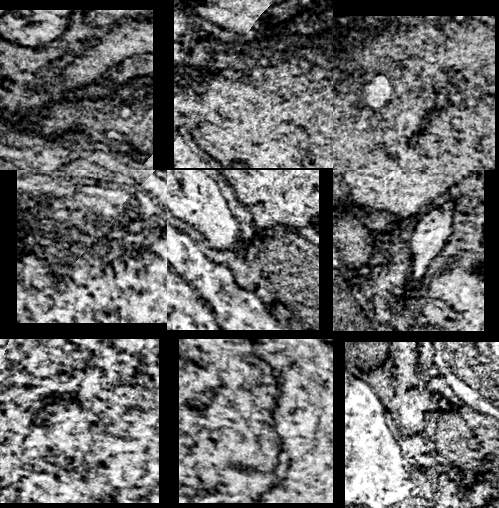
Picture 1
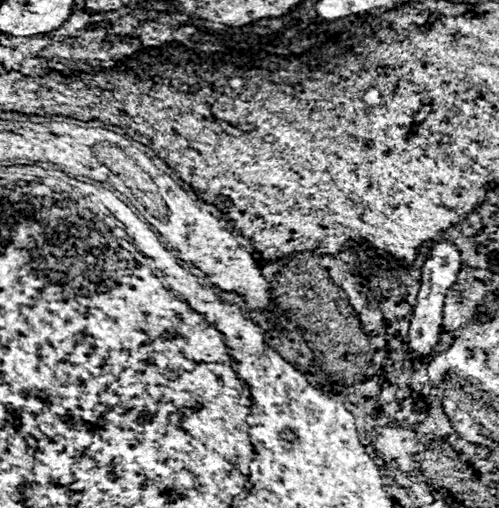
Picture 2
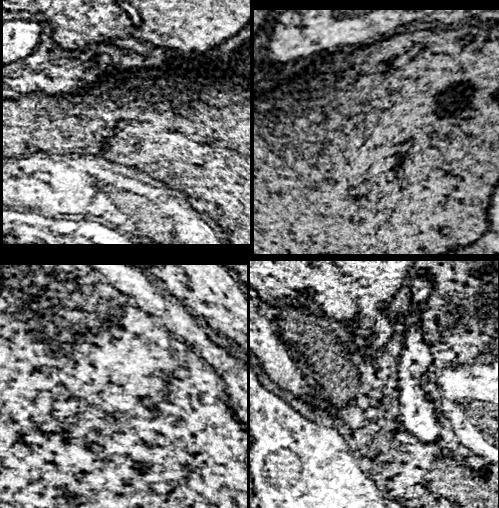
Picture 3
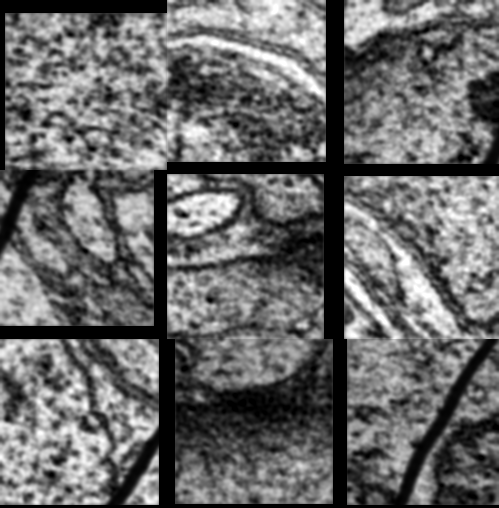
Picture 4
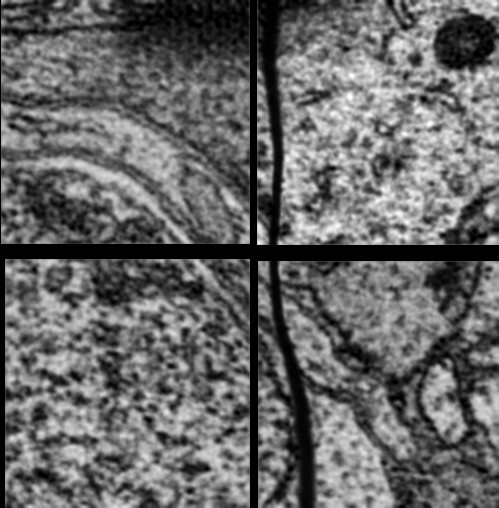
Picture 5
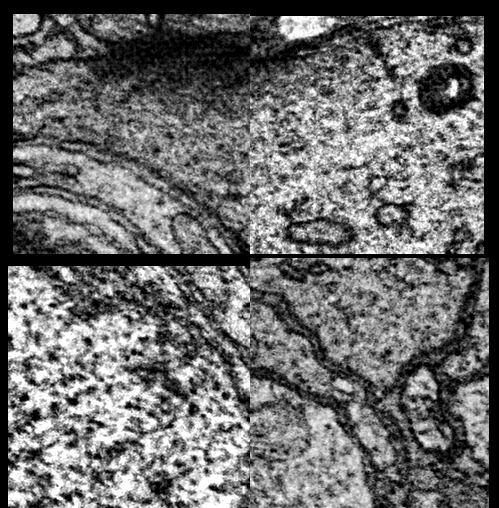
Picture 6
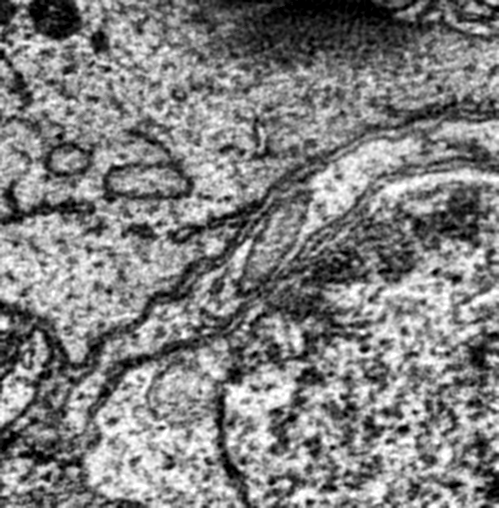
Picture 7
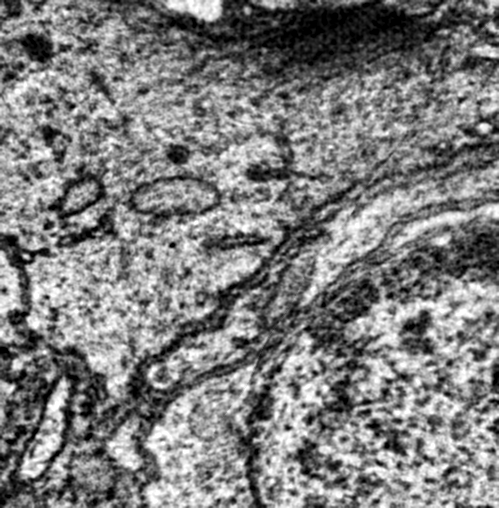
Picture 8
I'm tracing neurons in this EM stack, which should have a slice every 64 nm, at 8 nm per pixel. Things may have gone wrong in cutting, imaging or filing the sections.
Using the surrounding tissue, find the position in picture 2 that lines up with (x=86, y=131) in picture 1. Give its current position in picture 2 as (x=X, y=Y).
(x=101, y=109)

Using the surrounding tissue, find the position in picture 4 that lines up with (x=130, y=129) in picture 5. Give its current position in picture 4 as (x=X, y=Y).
(x=277, y=10)

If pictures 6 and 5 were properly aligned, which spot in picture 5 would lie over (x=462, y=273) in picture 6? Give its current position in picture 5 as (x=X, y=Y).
(x=465, y=236)

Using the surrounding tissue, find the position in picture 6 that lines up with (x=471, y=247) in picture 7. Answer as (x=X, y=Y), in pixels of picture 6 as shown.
(x=12, y=274)

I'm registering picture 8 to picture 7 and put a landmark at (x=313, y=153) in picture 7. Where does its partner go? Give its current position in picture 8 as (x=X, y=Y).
(x=344, y=173)

